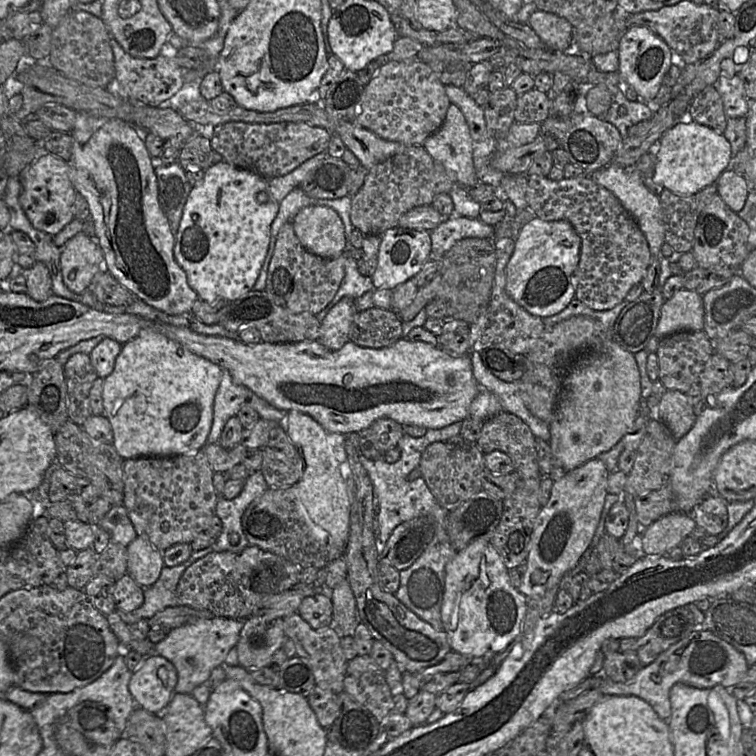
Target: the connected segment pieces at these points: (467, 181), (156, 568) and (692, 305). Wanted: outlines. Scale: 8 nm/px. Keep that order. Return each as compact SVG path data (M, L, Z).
M450 104L444 122L422 147L453 175L456 184L471 189L479 183L473 165L469 128L455 104Z
M138 536L127 546L127 573L142 588L152 586L164 567L163 552Z
M682 288L662 305L655 336L663 339L679 331L704 329L702 295Z

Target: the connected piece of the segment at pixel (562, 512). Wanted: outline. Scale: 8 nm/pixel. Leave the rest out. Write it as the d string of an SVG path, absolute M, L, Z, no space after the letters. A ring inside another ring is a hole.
M596 457L553 482L549 499L535 519L526 570L517 588L527 599L542 597L548 589L558 586L564 574L577 565L598 525L607 495L608 475L605 464Z

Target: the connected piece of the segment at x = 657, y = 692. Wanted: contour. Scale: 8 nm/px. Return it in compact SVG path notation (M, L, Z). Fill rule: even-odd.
M701 624L695 625L695 630L659 654L652 663L642 666L628 681L616 683L602 675L594 675L592 688L603 695L636 696L647 702L661 719L668 721L671 716L669 691L673 685L682 683L698 689L716 685L734 687L748 668L746 658L741 652Z

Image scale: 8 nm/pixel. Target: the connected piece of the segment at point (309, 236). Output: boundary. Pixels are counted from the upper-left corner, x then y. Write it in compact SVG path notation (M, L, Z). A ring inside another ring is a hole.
M306 206L295 215L292 222L301 244L311 253L325 259L346 254L344 224L332 208Z

